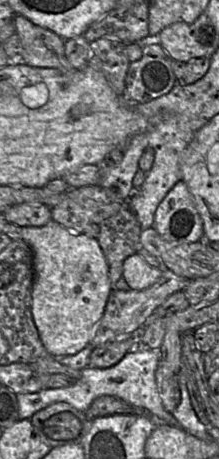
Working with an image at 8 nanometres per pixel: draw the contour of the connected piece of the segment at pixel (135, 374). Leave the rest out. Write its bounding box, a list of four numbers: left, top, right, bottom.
[16,348,167,426]

